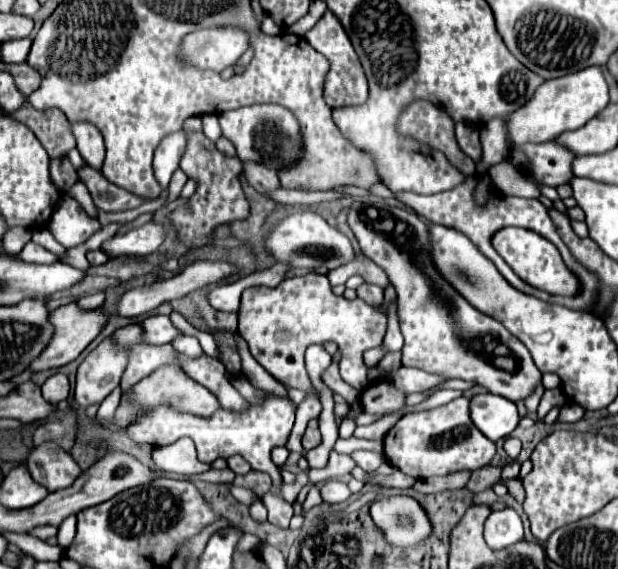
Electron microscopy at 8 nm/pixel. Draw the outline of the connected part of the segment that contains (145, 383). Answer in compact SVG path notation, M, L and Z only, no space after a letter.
M160 366L150 376L142 378L138 384L134 384L132 390L128 390L122 396L120 406L114 414L114 424L118 430L124 432L142 414L146 414L158 406L170 406L172 410L178 410L178 412L188 412L194 416L210 418L210 414L214 414L214 410L220 408L220 402L218 402L218 398L214 398L214 392L210 392L206 386L194 382L190 376L186 376L182 370L178 370L178 366Z

